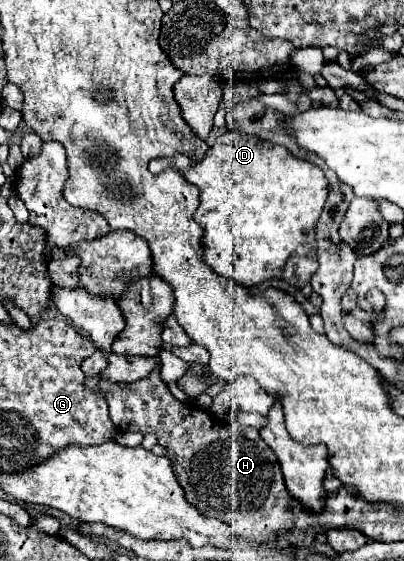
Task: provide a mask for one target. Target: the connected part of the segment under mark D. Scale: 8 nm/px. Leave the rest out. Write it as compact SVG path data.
M240 131L220 135L196 165L186 155L150 163L152 173L166 167L176 167L202 189L202 203L194 220L206 231L204 259L214 271L236 279L244 287L270 279L286 281L296 289L310 283L310 277L318 271L316 223L328 197L328 179L320 167L294 157L282 145Z

